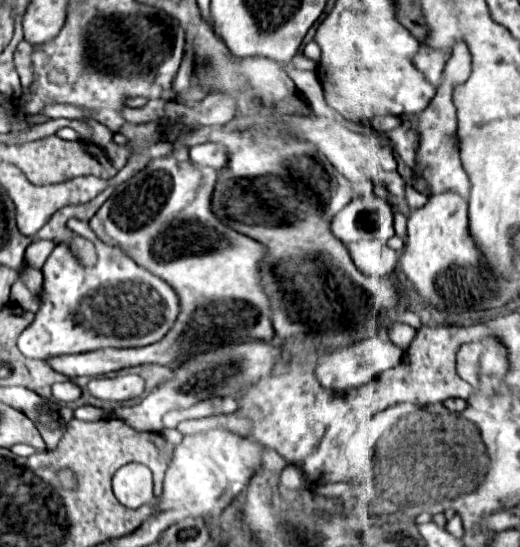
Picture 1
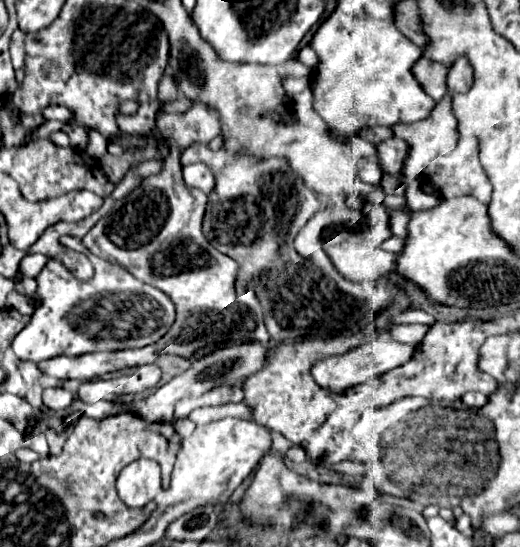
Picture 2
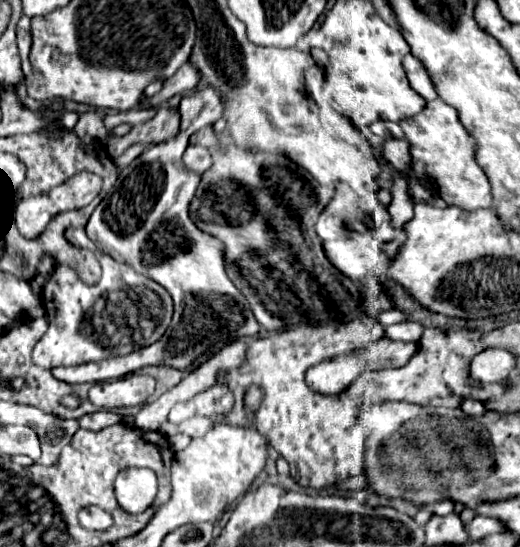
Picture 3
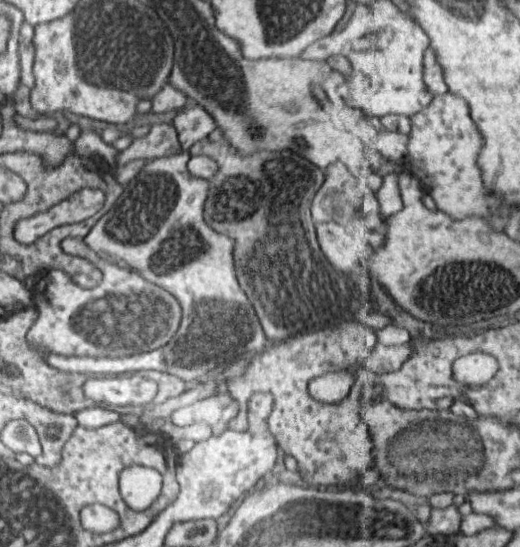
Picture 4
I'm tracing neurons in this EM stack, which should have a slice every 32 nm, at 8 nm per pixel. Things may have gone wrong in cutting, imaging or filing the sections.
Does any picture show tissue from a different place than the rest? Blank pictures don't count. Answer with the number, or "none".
none

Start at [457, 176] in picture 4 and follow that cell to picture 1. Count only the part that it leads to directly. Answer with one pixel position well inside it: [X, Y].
[438, 161]

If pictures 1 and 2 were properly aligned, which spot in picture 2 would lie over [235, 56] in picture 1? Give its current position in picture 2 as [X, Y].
[223, 62]

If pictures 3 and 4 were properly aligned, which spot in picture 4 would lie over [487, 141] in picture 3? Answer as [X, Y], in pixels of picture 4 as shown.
[488, 138]

